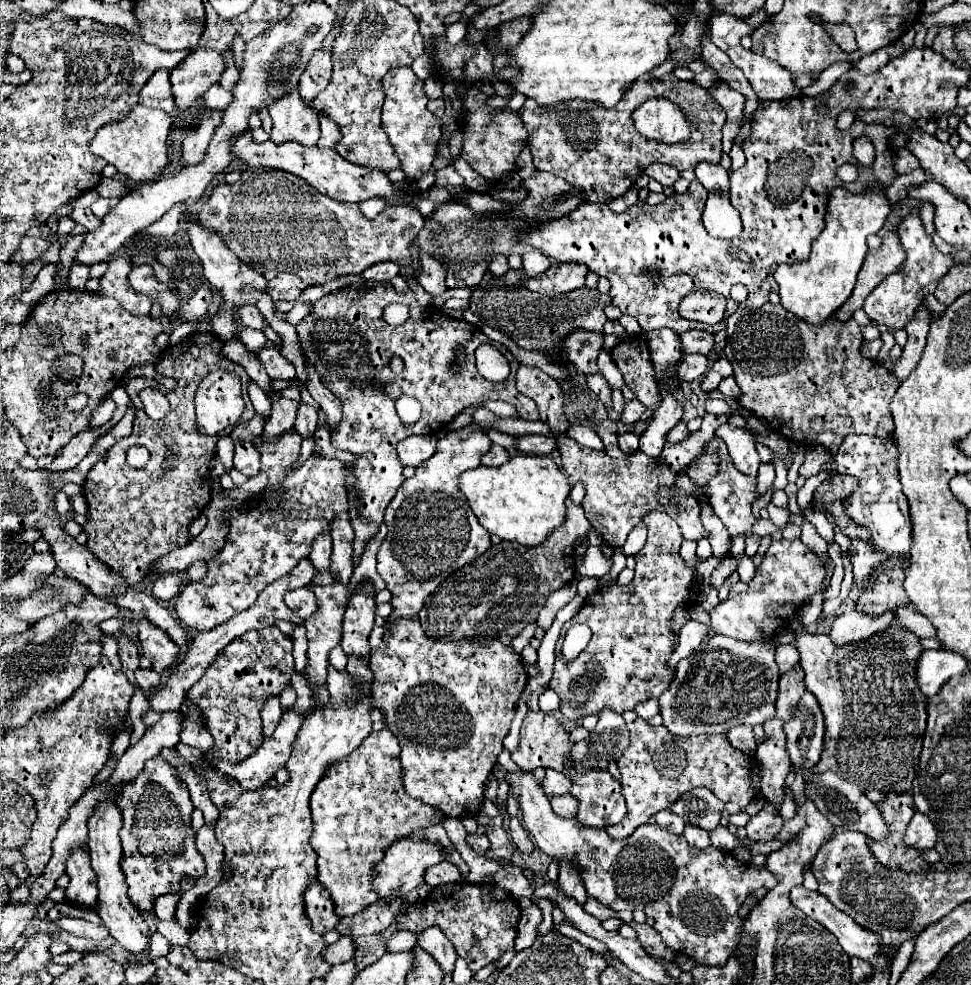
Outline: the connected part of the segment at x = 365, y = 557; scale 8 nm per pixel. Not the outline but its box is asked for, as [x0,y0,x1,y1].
[349,523,388,593]

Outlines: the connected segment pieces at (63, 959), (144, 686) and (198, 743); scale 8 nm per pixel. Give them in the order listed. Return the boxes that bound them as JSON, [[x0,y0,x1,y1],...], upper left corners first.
[[53,950,85,966],[135,668,161,692],[181,718,213,754]]

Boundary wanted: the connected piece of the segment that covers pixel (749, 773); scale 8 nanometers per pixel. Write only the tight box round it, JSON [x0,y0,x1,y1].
[605,718,759,840]

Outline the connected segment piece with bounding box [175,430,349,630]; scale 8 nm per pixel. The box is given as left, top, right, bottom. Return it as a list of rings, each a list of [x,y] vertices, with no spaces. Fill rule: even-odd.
[[[295,430],[285,432],[279,438],[273,438],[269,444],[263,442],[263,438],[255,440],[255,448],[261,454],[261,472],[269,476],[269,484],[275,484],[283,480],[283,484],[277,488],[277,492],[271,498],[257,500],[257,504],[247,512],[231,512],[229,514],[229,528],[231,534],[227,538],[225,548],[215,556],[215,560],[209,560],[209,572],[207,578],[199,582],[189,582],[183,586],[179,598],[175,600],[175,612],[179,620],[191,628],[191,630],[211,630],[223,622],[227,622],[231,616],[247,610],[259,596],[259,592],[269,586],[271,582],[279,580],[281,576],[289,574],[291,568],[305,558],[311,552],[311,544],[317,534],[321,534],[329,524],[333,522],[335,514],[349,510],[347,508],[347,494],[343,494],[343,462],[331,460],[323,456],[309,456],[299,470],[291,470],[293,462],[299,458],[301,438]]]

